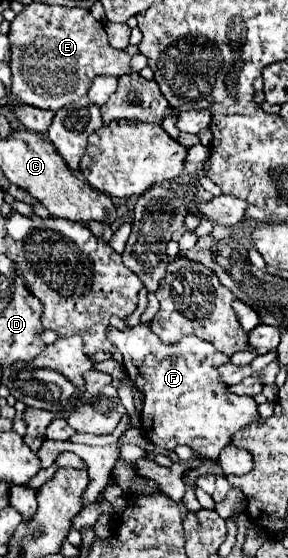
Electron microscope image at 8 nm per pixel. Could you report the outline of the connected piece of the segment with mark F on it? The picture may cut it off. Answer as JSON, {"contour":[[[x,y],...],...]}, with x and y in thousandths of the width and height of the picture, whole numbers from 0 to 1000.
{"contour":[[[476,581],[420,602],[385,602],[378,588],[372,602],[427,634],[441,674],[497,706],[490,767],[538,799],[601,806],[608,799],[642,796],[698,817],[753,824],[760,810],[795,796],[823,771],[906,753],[892,720],[872,710],[816,710],[767,685],[753,656],[781,652],[795,642],[753,631],[726,613],[642,602],[622,616],[580,620],[510,581]]]}

